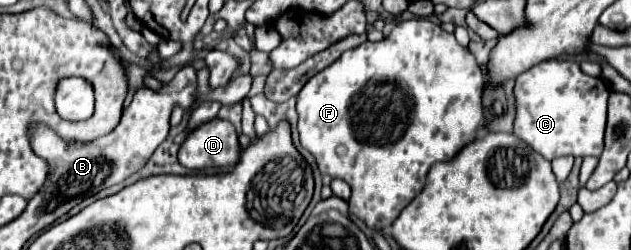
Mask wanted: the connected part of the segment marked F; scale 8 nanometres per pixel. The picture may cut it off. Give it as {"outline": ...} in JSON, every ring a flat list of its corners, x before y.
{"outline":[[409,19,409,21,401,21,395,25,395,29,381,41,371,43,365,41,355,49,345,51,333,65,329,65,325,71,319,71,317,75,313,75,305,87,301,89,301,93,297,95,297,131,299,131,299,141,301,147,305,147,317,161,317,167,321,173,331,175,333,179,339,177,343,181,349,183,351,187,351,199,349,199,349,213,355,215,357,219,361,219,367,227,375,229,375,231,385,231,391,227,391,223,399,217,399,213,409,205,409,201,413,201,413,197,425,187,425,177,427,171,431,169,433,163,439,161,451,161,455,159,455,155,469,143,473,143,477,139,477,135,485,129,487,121,485,121,485,113,483,113,483,103,481,103,481,95,483,95,483,73,475,61,475,57,463,49,455,35,447,33,441,25,429,21,429,19]]}

